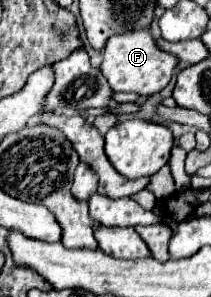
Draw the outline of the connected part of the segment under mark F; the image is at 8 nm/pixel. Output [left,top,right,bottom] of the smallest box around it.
[102,28,178,96]

